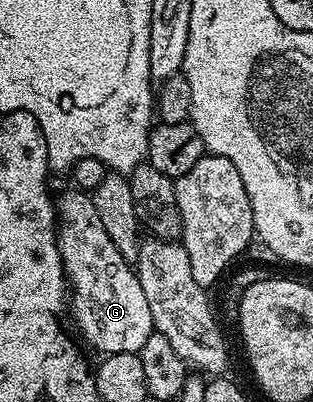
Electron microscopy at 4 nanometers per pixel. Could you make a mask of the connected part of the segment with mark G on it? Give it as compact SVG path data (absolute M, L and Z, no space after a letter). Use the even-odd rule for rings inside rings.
M69 188L62 195L56 198L56 233L58 236L58 251L62 257L62 267L66 273L66 281L68 283L68 306L74 309L74 322L78 325L78 330L82 333L81 341L91 346L94 350L99 350L99 355L107 354L137 354L140 348L144 348L144 340L148 340L148 336L155 333L154 321L152 320L152 312L148 309L148 299L144 296L144 288L140 288L140 280L136 273L135 267L131 263L126 262L124 256L120 254L118 248L112 242L108 233L104 230L104 226L100 222L100 215L96 210L91 195L77 188Z

